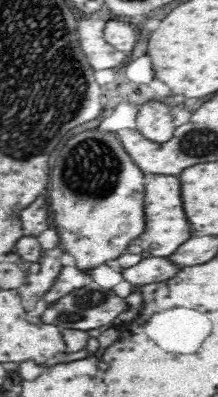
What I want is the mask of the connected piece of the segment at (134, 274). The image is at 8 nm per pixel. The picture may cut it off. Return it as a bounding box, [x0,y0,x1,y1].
[121,257,179,286]

